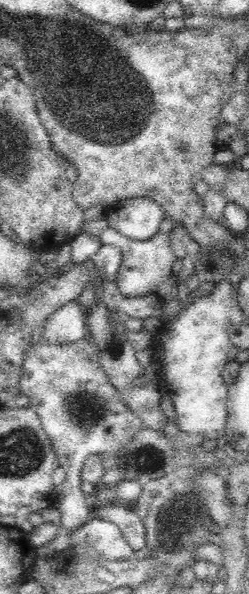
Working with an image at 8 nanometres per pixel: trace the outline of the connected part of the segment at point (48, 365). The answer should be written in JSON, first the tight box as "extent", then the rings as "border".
{"extent":[17,337,142,530],"border":[[[87,337],[62,344],[51,344],[45,340],[39,340],[35,345],[29,344],[17,387],[21,394],[27,395],[29,407],[35,410],[41,419],[41,426],[57,454],[58,465],[66,469],[65,482],[59,487],[59,495],[55,496],[53,501],[53,505],[60,512],[60,523],[67,530],[78,529],[94,515],[92,507],[85,501],[87,493],[82,488],[84,482],[81,480],[81,468],[84,461],[89,456],[99,456],[133,439],[142,427],[141,420],[125,404],[121,394],[109,381],[99,363],[95,345]]]}

